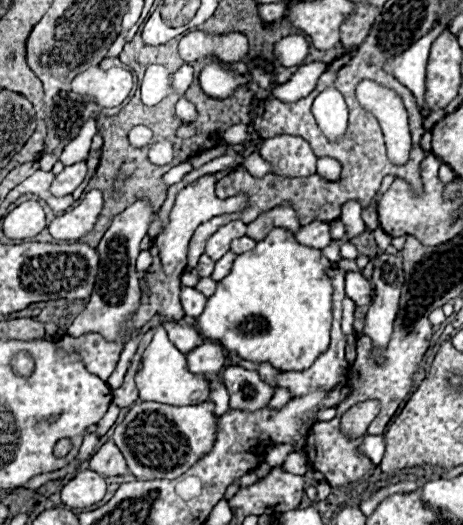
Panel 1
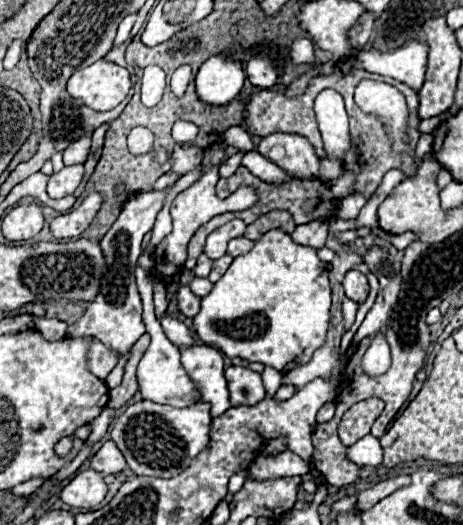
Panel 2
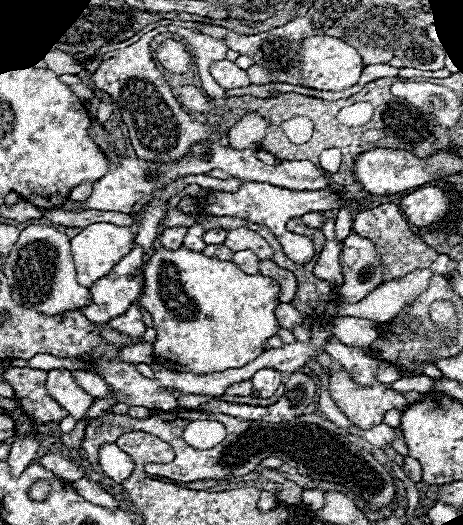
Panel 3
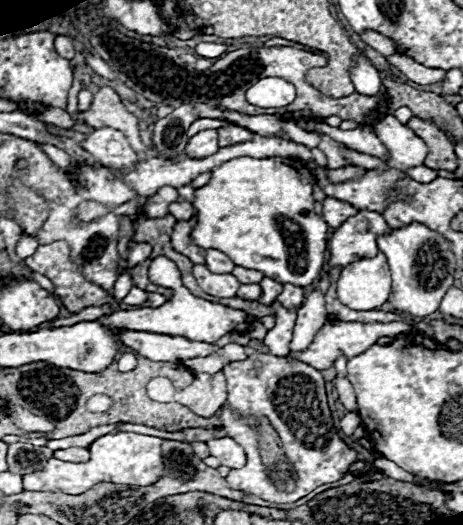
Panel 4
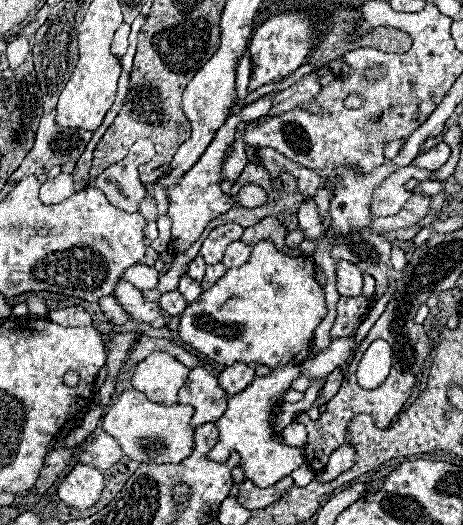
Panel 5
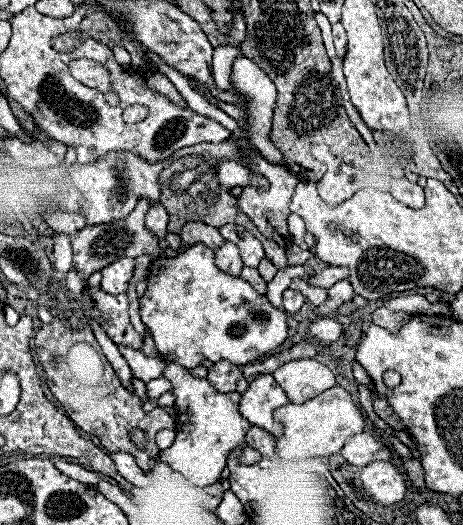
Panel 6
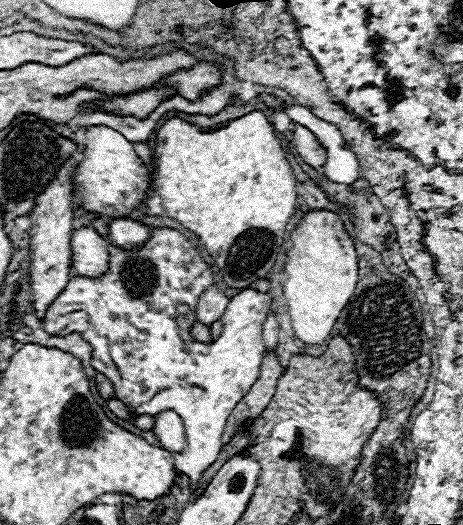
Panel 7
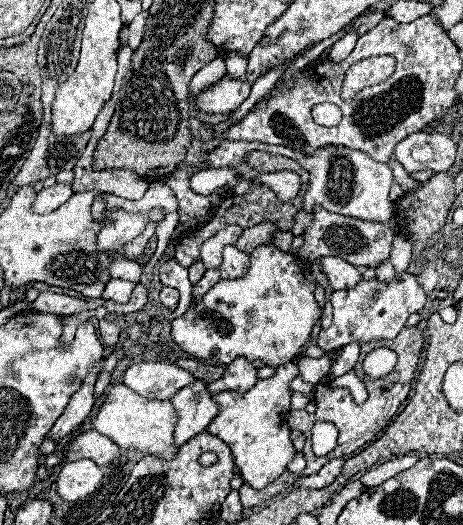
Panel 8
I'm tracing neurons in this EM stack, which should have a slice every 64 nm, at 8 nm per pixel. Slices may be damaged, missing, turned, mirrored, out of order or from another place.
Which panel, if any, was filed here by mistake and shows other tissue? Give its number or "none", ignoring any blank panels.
7

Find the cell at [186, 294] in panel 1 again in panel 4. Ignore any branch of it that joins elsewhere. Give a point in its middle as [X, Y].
[292, 296]

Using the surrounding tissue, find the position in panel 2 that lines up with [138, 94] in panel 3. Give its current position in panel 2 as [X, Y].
[39, 272]

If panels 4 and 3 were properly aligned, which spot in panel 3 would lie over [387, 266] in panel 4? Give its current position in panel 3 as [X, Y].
[77, 267]

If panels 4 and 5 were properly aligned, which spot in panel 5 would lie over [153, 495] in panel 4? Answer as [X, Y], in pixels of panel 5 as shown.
[48, 100]

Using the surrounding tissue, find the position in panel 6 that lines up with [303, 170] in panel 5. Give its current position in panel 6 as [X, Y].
[159, 170]

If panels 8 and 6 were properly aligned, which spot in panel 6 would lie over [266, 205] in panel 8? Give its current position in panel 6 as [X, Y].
[196, 205]

